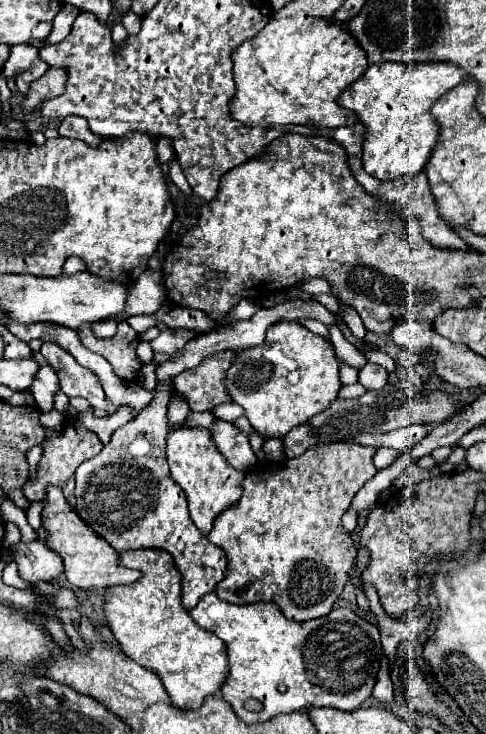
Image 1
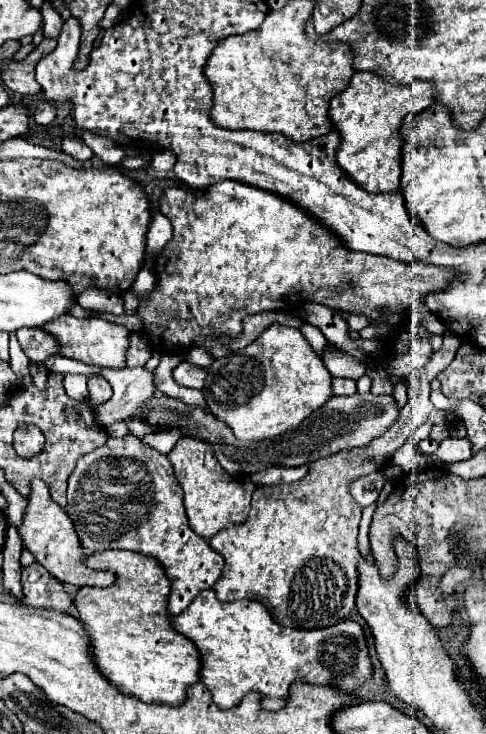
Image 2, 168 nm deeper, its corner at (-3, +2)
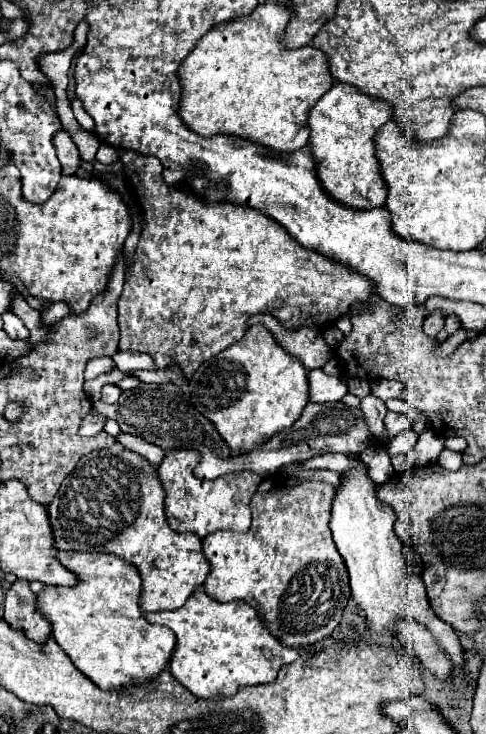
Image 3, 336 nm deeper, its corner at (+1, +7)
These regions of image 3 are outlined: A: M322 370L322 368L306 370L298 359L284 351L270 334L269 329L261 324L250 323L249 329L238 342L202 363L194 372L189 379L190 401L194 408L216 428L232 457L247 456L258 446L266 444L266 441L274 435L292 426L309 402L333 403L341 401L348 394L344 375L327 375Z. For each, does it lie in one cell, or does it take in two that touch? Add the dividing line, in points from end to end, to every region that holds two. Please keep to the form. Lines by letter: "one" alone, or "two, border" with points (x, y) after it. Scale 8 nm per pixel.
A: two, border (309, 370), (306, 374), (308, 378), (309, 401)

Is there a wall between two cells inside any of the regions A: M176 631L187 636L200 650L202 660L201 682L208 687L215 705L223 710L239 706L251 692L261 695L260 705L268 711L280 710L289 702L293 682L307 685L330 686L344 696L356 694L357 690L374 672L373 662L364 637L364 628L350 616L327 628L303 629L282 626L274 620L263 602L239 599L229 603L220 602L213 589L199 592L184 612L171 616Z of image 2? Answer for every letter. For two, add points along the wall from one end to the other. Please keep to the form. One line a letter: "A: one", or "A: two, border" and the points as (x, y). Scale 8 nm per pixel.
A: one

